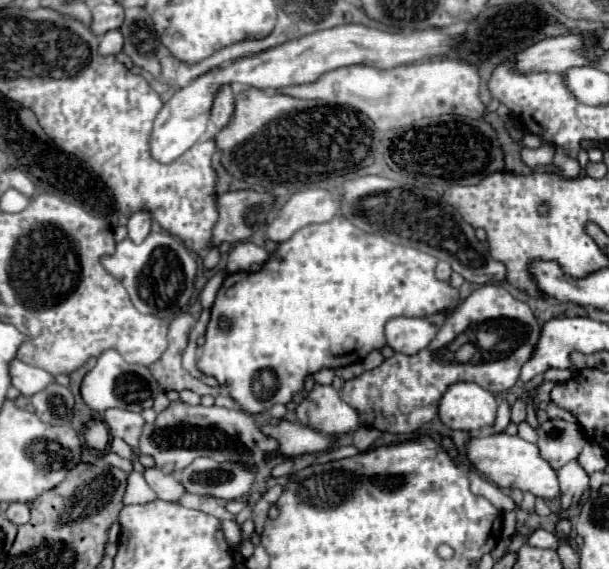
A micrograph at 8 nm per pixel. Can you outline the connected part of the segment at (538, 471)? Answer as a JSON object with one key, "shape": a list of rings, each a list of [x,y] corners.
{"shape":[[[503,432],[491,434],[487,438],[471,438],[471,442],[467,444],[467,458],[473,468],[485,474],[499,488],[519,488],[545,500],[561,498],[557,472],[549,466],[545,458],[541,458],[537,444],[531,444],[519,436],[509,436]]]}

